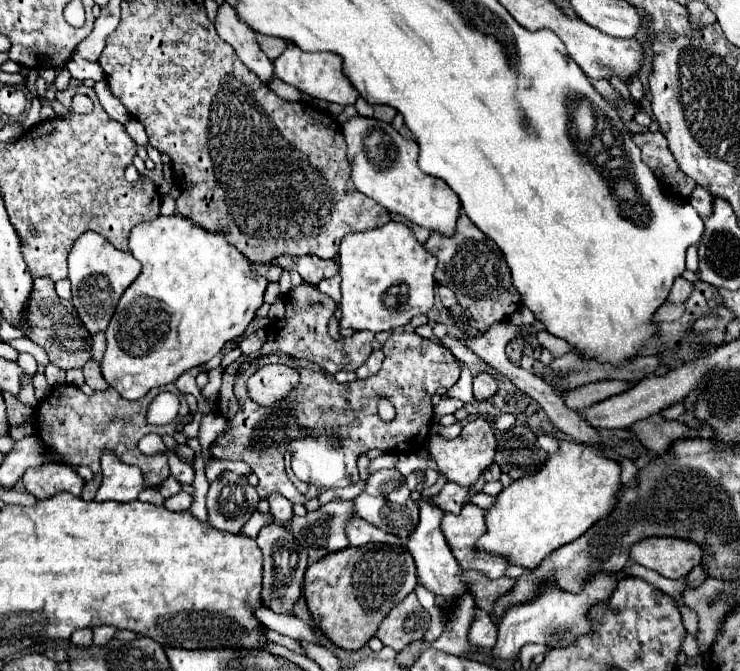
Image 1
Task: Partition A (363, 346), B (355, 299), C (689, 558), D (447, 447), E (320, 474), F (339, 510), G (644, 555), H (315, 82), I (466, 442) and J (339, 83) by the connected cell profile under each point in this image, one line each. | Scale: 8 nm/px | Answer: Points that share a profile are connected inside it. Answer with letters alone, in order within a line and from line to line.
A
B
C G
D I
E
F
H J

